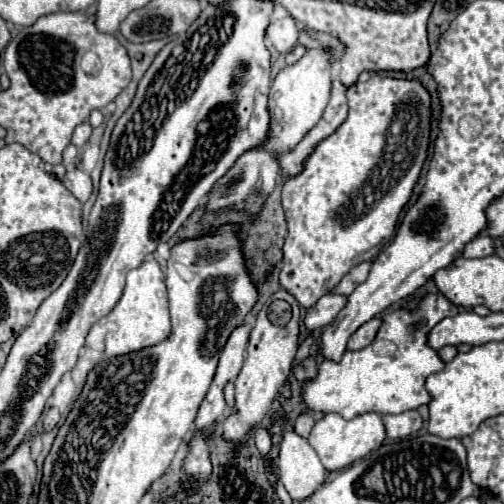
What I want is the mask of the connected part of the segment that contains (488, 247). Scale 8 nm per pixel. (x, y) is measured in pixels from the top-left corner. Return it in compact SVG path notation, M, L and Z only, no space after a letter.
M480 233L476 239L466 243L462 257L474 259L474 257L488 257L494 253L494 239L488 237L488 233Z

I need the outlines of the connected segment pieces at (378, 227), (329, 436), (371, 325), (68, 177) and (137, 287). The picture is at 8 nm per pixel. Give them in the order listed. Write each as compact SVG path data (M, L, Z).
M372 73L366 83L350 85L346 97L348 117L344 123L314 147L304 161L304 169L286 179L282 187L288 235L282 249L280 285L294 295L304 309L310 309L322 295L330 293L355 265L357 257L361 257L361 261L373 260L376 256L368 256L368 250L374 254L385 239L395 235L398 217L410 201L430 147L430 93L418 79L396 79Z
M328 413L316 421L308 441L314 447L314 451L318 453L322 465L328 471L338 471L338 469L352 465L356 459L366 457L366 453L378 449L378 445L382 445L384 437L386 437L386 431L382 425L382 415L378 415L378 413L364 413L350 421L338 417L336 413Z
M374 317L374 319L366 321L366 323L364 323L362 327L358 327L356 333L350 337L348 349L350 349L350 351L356 351L356 349L364 349L366 345L370 345L370 343L374 341L380 325L382 325L382 319L380 319L380 317Z
M70 169L64 177L62 177L62 185L80 201L86 203L88 197L92 195L92 179L86 171L82 169Z
M154 259L144 261L140 267L128 273L126 287L120 301L114 305L114 309L106 317L100 319L100 325L106 327L108 357L118 357L132 351L140 351L144 347L158 345L170 335L170 313L168 313L164 273Z

